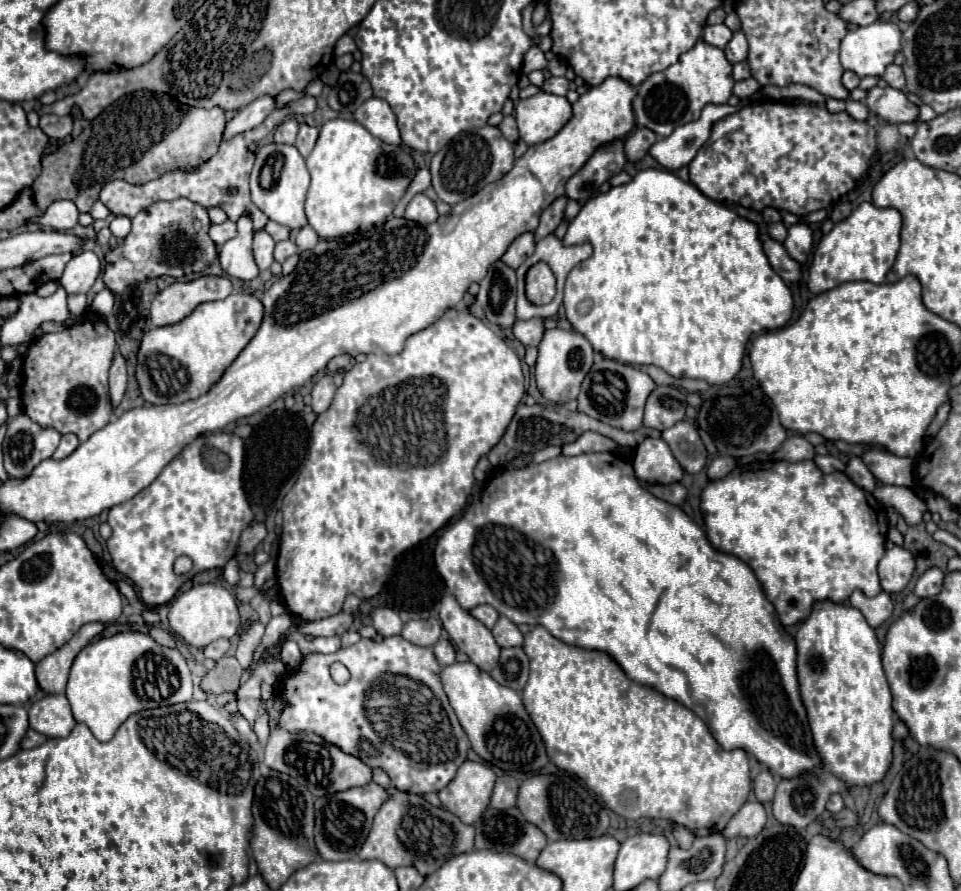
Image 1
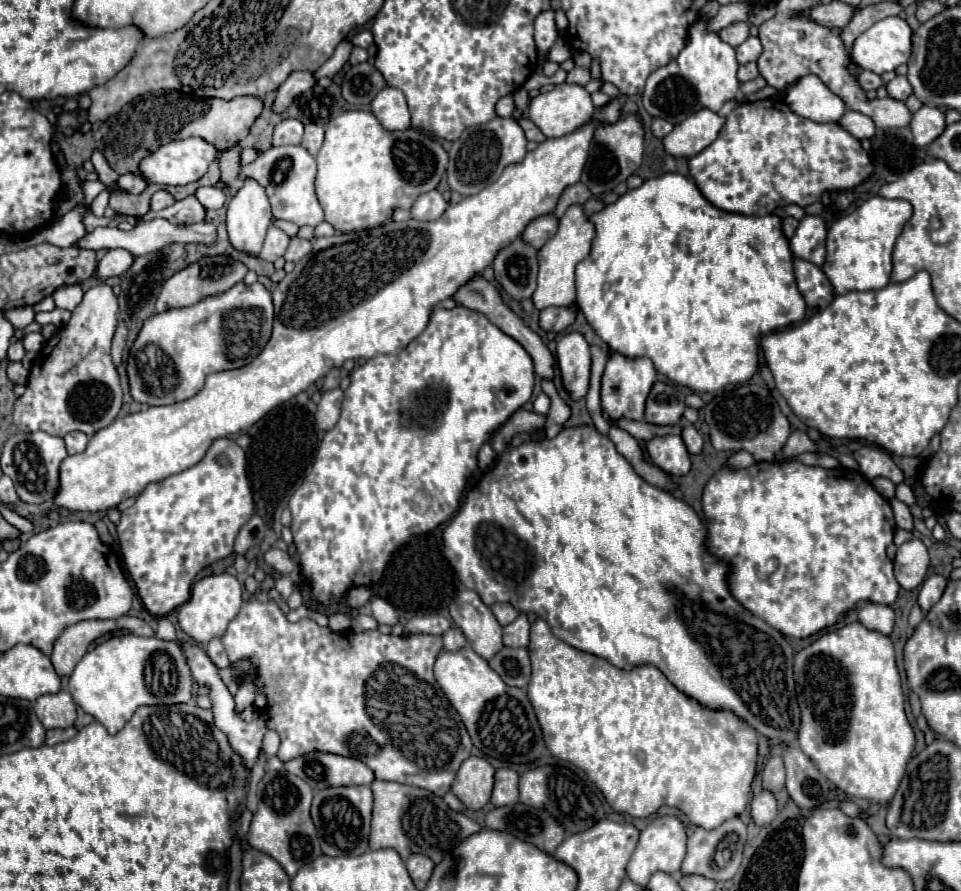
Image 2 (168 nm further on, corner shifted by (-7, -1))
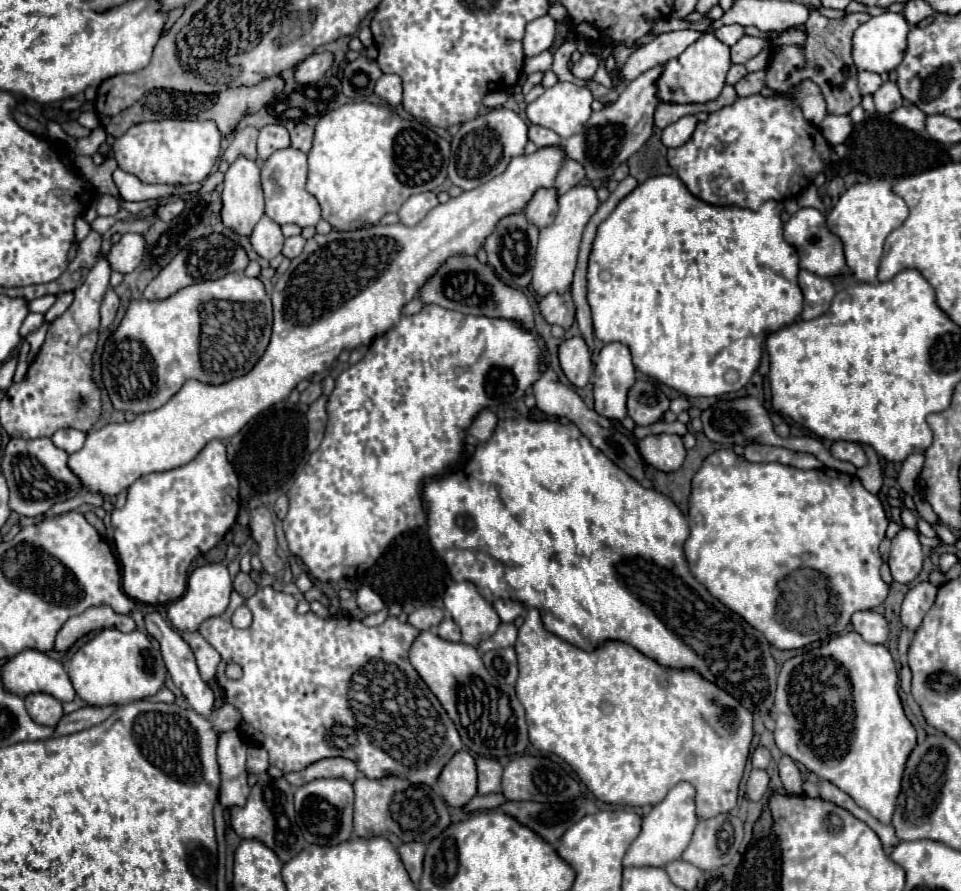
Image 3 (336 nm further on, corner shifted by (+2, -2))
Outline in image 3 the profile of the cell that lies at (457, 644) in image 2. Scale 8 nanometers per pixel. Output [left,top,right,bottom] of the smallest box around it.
[437,618,461,642]

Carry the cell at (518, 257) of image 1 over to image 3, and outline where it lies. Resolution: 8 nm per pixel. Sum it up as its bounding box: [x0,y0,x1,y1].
[525,188,557,230]

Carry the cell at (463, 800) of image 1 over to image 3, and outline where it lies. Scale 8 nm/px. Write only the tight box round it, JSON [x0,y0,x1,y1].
[437,750,477,806]

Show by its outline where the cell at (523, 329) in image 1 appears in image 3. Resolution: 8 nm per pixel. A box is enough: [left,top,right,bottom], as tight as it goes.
[539,292,575,330]

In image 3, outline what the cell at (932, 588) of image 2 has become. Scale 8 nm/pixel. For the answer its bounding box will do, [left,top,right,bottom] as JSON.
[901,582,937,630]

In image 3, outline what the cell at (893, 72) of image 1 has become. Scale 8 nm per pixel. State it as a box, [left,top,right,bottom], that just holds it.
[873,80,903,114]

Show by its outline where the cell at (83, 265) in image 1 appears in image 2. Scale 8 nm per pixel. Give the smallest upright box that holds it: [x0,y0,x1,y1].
[96,249,136,279]

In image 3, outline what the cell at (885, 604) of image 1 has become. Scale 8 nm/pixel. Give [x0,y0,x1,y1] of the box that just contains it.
[851,610,889,644]

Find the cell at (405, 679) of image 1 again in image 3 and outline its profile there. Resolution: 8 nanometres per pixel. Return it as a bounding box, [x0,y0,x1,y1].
[199,586,463,786]

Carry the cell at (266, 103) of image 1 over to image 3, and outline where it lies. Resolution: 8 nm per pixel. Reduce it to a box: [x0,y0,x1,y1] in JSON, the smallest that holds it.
[293,52,333,84]

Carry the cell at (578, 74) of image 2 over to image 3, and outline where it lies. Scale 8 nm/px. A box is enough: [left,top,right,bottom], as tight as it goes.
[571,54,599,80]

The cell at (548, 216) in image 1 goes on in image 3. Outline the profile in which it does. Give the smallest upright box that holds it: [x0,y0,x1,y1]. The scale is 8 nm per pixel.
[555,160,585,196]

